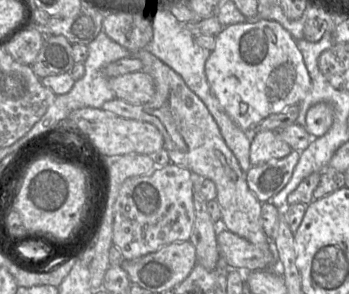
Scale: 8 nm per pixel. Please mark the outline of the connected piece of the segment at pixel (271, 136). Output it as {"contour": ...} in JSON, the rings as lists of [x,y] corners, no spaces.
{"contour":[[[262,130],[251,133],[250,163],[252,166],[286,157],[292,148],[281,139],[278,132]]]}

